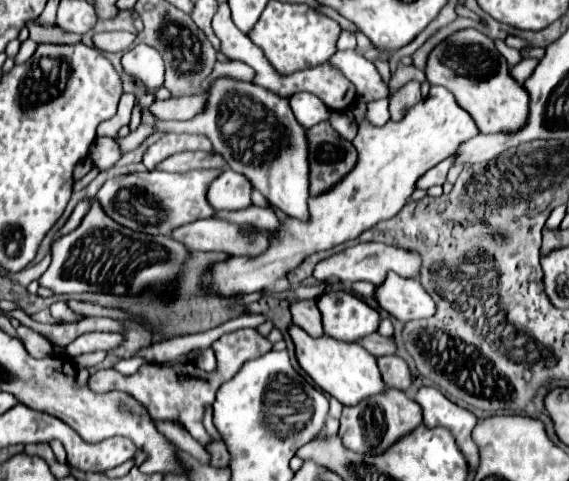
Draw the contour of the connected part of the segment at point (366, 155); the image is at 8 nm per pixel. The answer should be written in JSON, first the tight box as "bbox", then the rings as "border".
{"bbox":[210,86,480,294],"border":[[[430,86],[426,100],[416,104],[400,122],[388,120],[384,126],[372,126],[364,120],[366,104],[354,104],[352,114],[358,120],[358,134],[352,140],[358,150],[358,166],[322,198],[310,198],[310,222],[298,222],[288,218],[282,222],[282,234],[270,238],[270,250],[262,258],[228,258],[210,270],[210,288],[220,294],[250,294],[256,290],[286,292],[292,286],[286,282],[286,274],[302,262],[310,252],[334,248],[342,242],[358,238],[364,230],[372,228],[380,220],[394,218],[410,194],[416,190],[416,180],[438,162],[458,150],[458,146],[480,134],[474,118],[456,102],[454,94],[444,86]]]}

